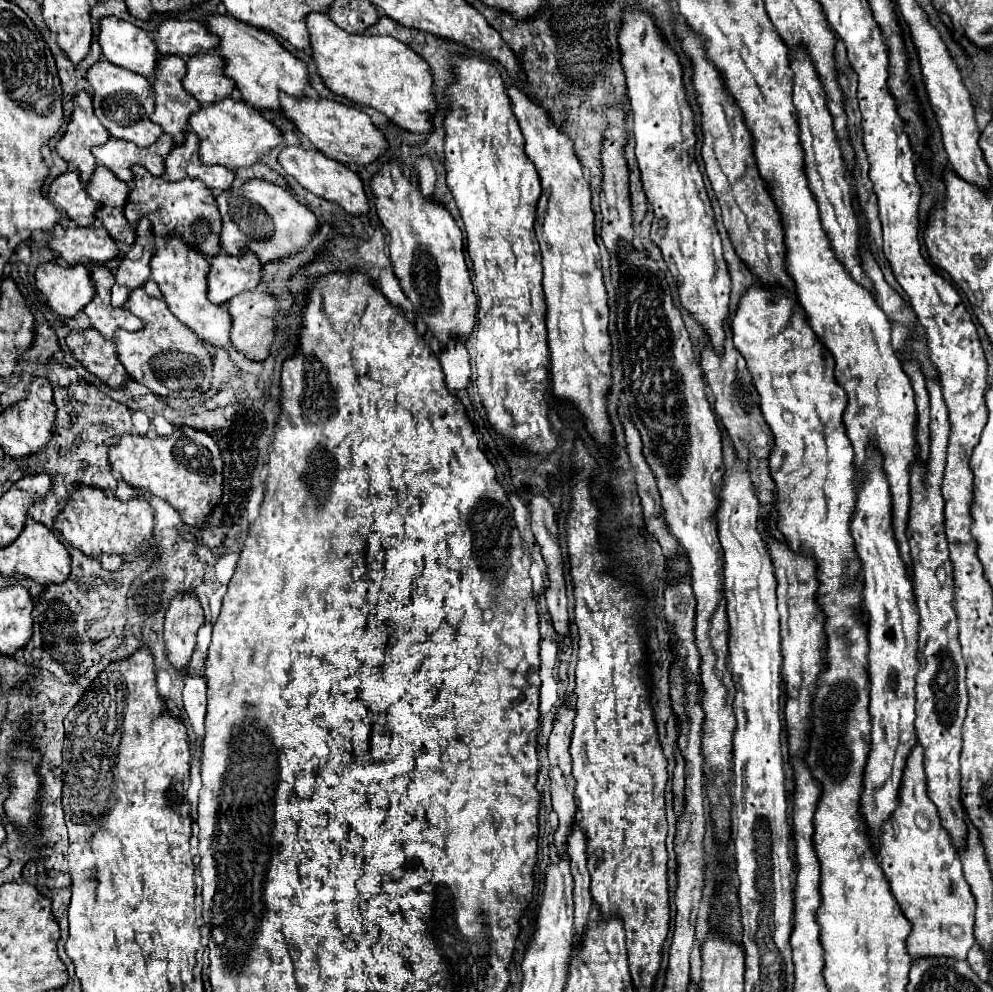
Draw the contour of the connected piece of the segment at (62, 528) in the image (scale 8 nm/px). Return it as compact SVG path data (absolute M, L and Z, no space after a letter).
M79 487L55 521L55 529L65 537L65 541L89 557L99 557L103 553L127 557L143 553L153 541L153 527L153 509L147 501L119 501L93 487Z

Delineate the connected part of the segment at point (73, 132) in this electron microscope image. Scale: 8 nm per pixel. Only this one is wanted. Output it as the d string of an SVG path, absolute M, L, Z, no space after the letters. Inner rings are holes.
M87 91L77 93L77 97L73 99L73 107L75 109L71 121L67 123L67 131L61 137L61 141L57 141L57 153L67 163L77 167L77 171L81 173L81 181L87 185L97 167L91 147L109 141L109 133L93 113L91 93Z

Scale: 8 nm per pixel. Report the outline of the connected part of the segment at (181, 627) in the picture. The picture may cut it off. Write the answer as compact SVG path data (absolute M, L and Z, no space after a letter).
M177 595L165 613L167 661L177 671L187 671L195 649L197 629L203 625L203 609L193 595Z

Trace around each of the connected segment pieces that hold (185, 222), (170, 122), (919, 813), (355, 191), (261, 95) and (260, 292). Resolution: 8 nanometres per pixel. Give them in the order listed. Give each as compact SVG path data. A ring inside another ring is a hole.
M135 167L135 181L129 203L125 207L125 217L129 223L137 223L141 217L147 217L153 223L153 233L157 237L179 237L191 249L199 251L205 259L213 259L221 253L221 215L217 201L205 183L197 179L185 179L181 183L165 181L155 177L145 167Z
M177 55L159 59L155 73L155 111L151 115L153 123L161 125L165 133L173 135L173 141L181 145L185 141L185 131L189 125L191 113L201 109L197 99L183 89L183 77L187 73L185 61Z
M915 745L907 757L907 765L903 771L901 787L899 787L899 807L891 813L891 817L881 825L879 835L879 861L883 873L891 883L891 891L901 905L903 915L911 923L911 933L907 937L909 955L915 957L955 957L965 959L967 951L975 943L973 923L975 923L975 897L963 877L959 853L949 839L949 833L941 827L937 807L927 797L927 781L923 771L923 747Z
M283 147L281 155L279 155L279 163L307 191L315 193L321 199L327 199L331 203L341 205L349 215L357 215L359 217L359 215L367 215L369 213L369 199L365 195L363 181L347 165L325 157L321 151L313 151L313 149L305 149L305 147Z
M213 15L207 19L207 27L219 35L221 39L221 53L227 61L225 73L231 75L237 89L243 93L243 99L253 105L255 109L269 109L275 113L281 113L279 93L287 93L291 97L305 97L311 77L307 71L307 63L291 55L271 33L265 33L257 27L251 27L243 21L237 21L235 17L227 15Z
M257 287L255 291L245 291L237 297L233 297L227 303L227 309L233 319L231 339L233 339L233 345L237 347L237 351L253 361L265 361L269 357L269 349L275 341L275 329L277 329L275 317L279 313L277 297L271 291L267 291L265 287Z

